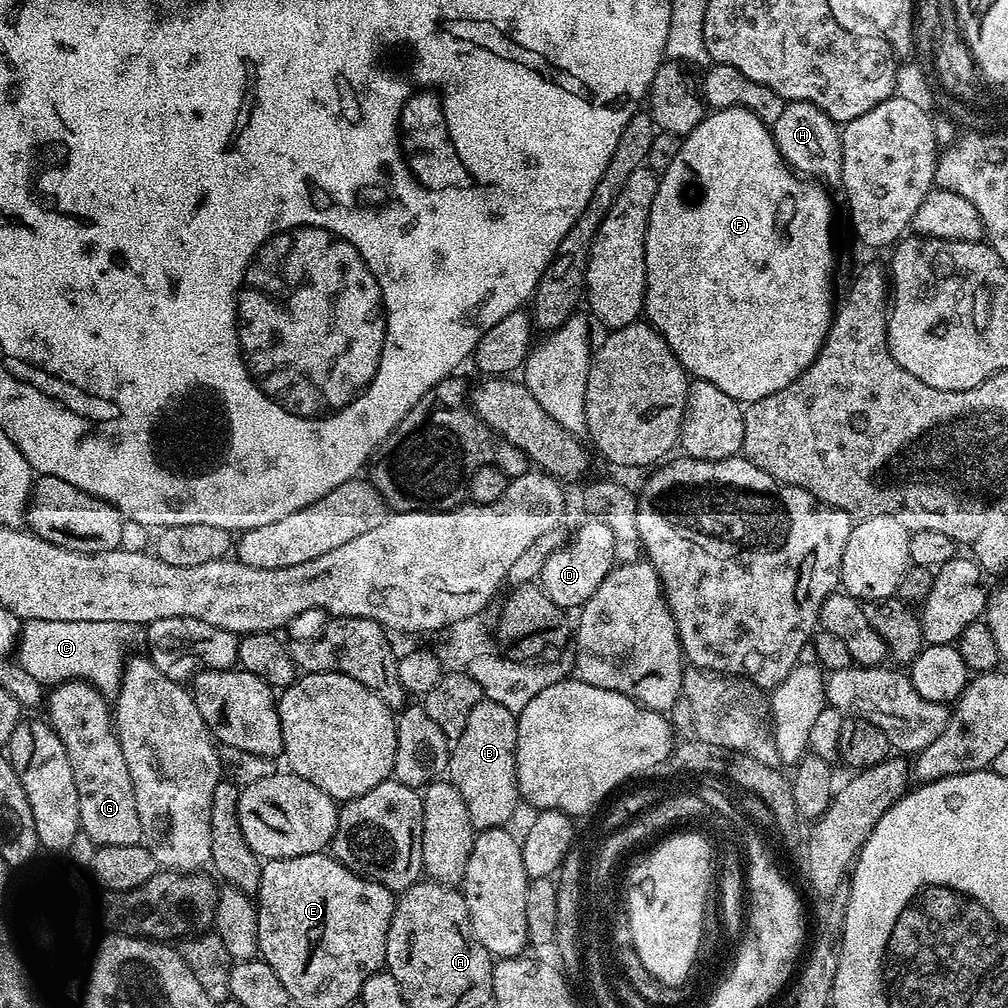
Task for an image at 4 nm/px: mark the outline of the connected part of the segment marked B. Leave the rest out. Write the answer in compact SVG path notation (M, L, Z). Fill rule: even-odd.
M480 700L474 710L470 710L470 719L466 722L466 730L451 745L452 757L448 763L447 779L462 794L462 802L466 802L466 810L470 814L473 829L502 828L522 804L518 778L516 777L516 747L518 746L517 713L506 710L506 706L498 706L493 700Z

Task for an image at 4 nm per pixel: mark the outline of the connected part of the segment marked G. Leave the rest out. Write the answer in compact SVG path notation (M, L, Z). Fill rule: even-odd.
M65 680L47 693L47 723L62 738L78 786L80 827L99 846L130 846L141 843L142 824L135 806L134 785L123 757L114 727L114 712L109 697L85 680Z

